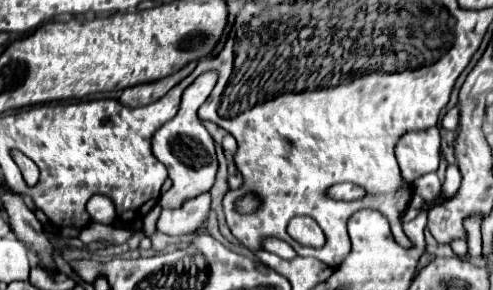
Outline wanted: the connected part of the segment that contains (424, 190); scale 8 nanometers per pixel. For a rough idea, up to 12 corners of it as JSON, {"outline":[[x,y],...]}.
{"outline":[[435,172],[415,180],[414,192],[426,201],[441,193]]}

